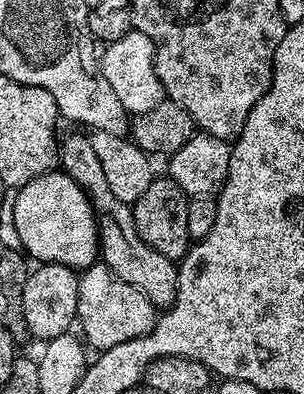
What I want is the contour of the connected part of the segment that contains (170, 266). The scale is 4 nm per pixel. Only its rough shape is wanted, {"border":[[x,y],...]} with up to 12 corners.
{"border":[[90,135],[62,137],[59,164],[86,190],[99,256],[156,309],[177,298],[176,261],[137,234]]}

